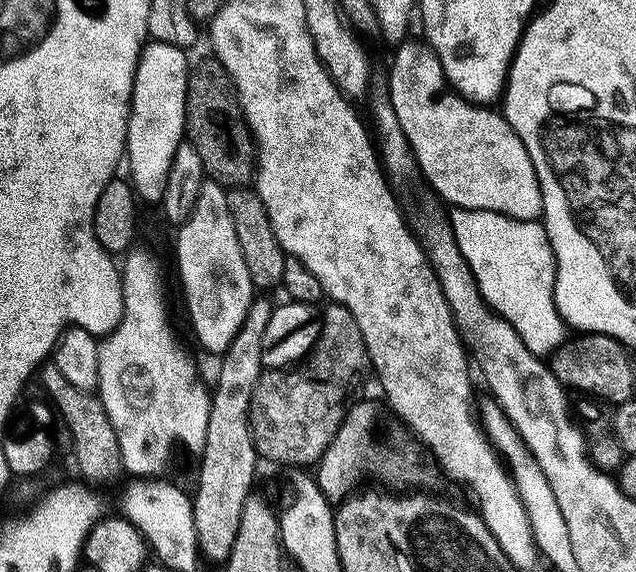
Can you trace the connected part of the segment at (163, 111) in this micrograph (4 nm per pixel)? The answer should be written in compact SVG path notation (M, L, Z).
M152 41L144 45L131 92L131 115L127 125L126 161L131 161L130 181L144 203L162 203L167 197L171 169L187 133L188 51L173 44Z

